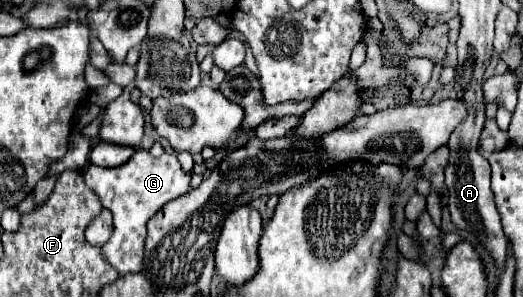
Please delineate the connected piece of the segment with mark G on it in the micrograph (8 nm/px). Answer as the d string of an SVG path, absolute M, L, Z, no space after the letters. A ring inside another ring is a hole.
M138 149L132 159L120 167L98 167L88 165L82 173L84 183L100 197L102 205L114 215L114 233L110 241L102 247L104 259L118 271L120 277L128 273L138 273L142 265L142 245L140 233L146 231L146 221L170 199L186 195L190 191L192 173L184 171L176 155L164 153L162 157L152 157L148 151Z

